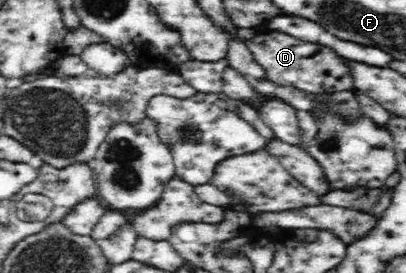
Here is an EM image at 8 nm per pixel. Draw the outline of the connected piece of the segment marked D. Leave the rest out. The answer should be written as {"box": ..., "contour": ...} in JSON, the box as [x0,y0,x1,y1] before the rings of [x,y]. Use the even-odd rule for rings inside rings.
{"box":[244,30,354,94],"contour":[[[275,30],[256,33],[244,41],[254,59],[264,68],[266,78],[280,86],[294,86],[298,90],[313,94],[333,94],[339,91],[354,91],[354,79],[348,71],[346,61],[336,51],[326,46],[302,41],[293,35]]]}

